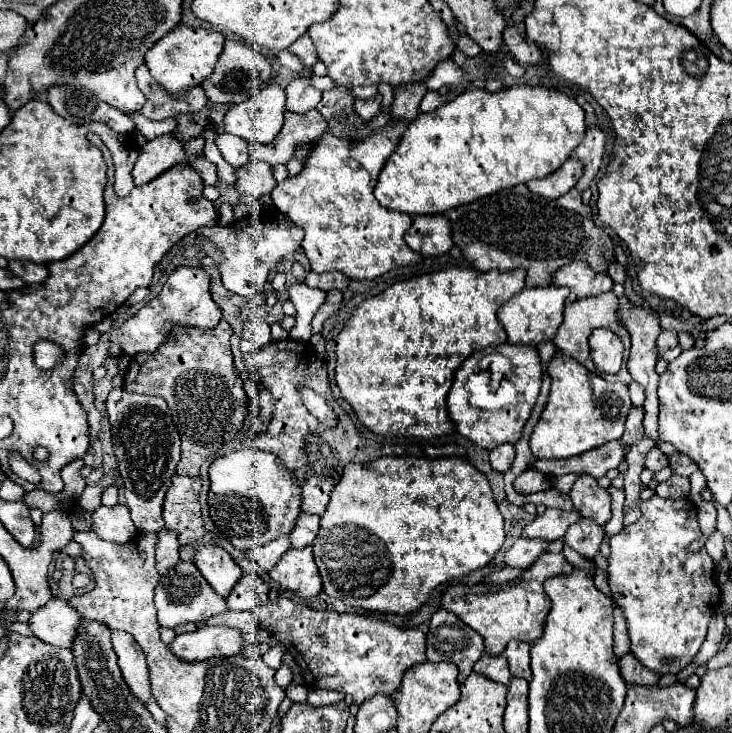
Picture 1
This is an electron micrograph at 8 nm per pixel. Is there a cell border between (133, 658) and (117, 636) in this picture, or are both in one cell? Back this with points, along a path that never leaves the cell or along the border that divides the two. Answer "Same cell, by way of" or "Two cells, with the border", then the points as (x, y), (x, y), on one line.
Same cell, by way of (121, 649)

